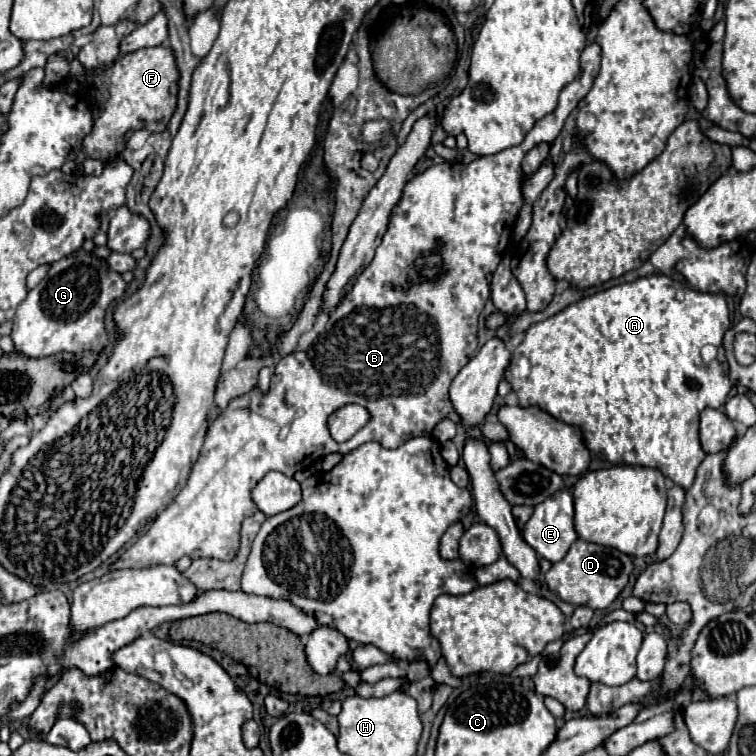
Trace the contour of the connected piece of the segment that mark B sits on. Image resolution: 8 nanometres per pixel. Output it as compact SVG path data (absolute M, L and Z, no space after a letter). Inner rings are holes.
M591 43L587 45L583 51L581 51L581 73L579 77L575 77L569 85L565 85L565 89L561 91L559 95L559 105L553 113L545 115L543 119L539 119L533 127L533 131L529 131L529 135L525 137L525 141L517 147L511 147L511 149L505 149L505 151L499 151L497 155L487 155L487 157L479 157L475 161L471 161L469 165L465 163L441 163L441 165L433 165L429 167L427 171L419 173L419 175L413 175L407 185L403 187L403 197L397 201L397 205L393 207L391 211L391 217L389 217L389 227L383 235L383 241L381 245L375 249L375 257L373 261L367 265L367 269L357 277L357 281L353 283L353 289L339 301L339 305L335 307L335 311L329 315L329 321L327 321L327 327L325 327L325 333L319 335L319 339L303 353L289 353L285 359L281 359L277 365L275 365L275 373L273 373L273 379L271 379L271 387L267 393L261 393L261 389L253 389L241 397L235 397L231 399L231 403L219 413L219 417L209 425L209 431L207 431L207 437L205 437L205 443L203 443L203 449L201 449L201 457L197 459L197 463L193 465L193 471L191 471L191 477L187 481L187 487L175 497L175 501L151 523L149 531L145 535L141 535L127 551L123 551L119 555L117 561L113 561L109 567L111 569L125 569L125 567L151 567L151 565L173 565L177 563L183 555L191 557L191 559L233 559L237 555L237 547L239 547L239 539L241 539L241 521L245 517L251 517L253 513L257 513L255 507L249 507L249 503L254 503L251 498L251 489L257 485L257 481L267 475L267 471L279 471L287 477L293 477L297 471L307 469L321 457L329 455L329 453L339 453L339 455L345 455L345 451L353 451L353 447L359 447L361 443L367 443L367 441L379 441L383 447L399 447L405 439L411 439L411 437L421 437L421 435L431 435L433 427L441 421L441 419L451 419L455 425L461 425L461 417L455 413L447 393L449 393L449 385L453 381L453 377L457 375L457 371L469 361L469 357L477 351L477 319L479 319L479 313L483 311L483 305L485 301L489 299L489 281L487 281L487 275L491 275L499 261L501 261L501 253L503 249L507 247L509 243L509 237L515 229L515 221L517 221L517 215L519 215L519 209L523 205L523 197L521 197L521 179L523 179L523 171L521 171L521 161L525 157L525 153L535 147L537 143L551 143L559 131L563 129L563 123L567 119L567 115L577 107L577 103L589 93L591 85L593 85L593 79L597 77L599 73L599 61L601 61L601 47L597 43ZM441 239L443 241L443 247L441 247L441 257L443 257L443 263L447 265L447 273L441 277L441 279L421 279L417 275L417 269L413 267L413 261L417 259L417 255L427 255L429 251L433 251L433 245L435 241ZM347 403L357 403L357 405L363 405L365 409L369 409L371 413L371 421L359 429L359 433L355 437L351 437L349 441L345 443L337 443L331 439L329 435L329 429L325 427L327 423L327 417L337 411L339 407L347 405Z

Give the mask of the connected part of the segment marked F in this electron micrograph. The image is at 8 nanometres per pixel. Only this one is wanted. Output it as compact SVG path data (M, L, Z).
M145 47L127 55L121 55L111 67L93 77L93 115L95 127L85 137L83 145L89 157L105 163L113 161L127 147L127 135L137 129L149 129L159 133L167 127L179 93L179 69L171 47Z

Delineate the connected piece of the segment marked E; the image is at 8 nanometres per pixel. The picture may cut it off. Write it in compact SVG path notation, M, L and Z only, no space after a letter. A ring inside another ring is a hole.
M557 491L543 503L535 505L535 511L523 529L523 539L547 561L561 561L577 539L571 493Z

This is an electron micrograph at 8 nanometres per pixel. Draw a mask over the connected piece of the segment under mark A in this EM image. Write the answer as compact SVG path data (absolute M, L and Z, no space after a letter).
M649 275L649 277L641 277L637 281L631 281L631 283L623 283L623 285L615 285L611 289L599 291L599 293L595 293L591 297L585 297L585 299L565 307L561 313L557 313L557 315L529 327L523 343L512 354L509 368L505 373L505 379L511 383L511 389L517 393L521 407L523 405L537 405L539 409L547 411L555 419L559 419L559 421L563 421L567 425L581 427L587 447L595 455L599 455L601 459L605 459L609 463L615 463L615 465L643 465L643 467L659 469L665 477L671 477L673 483L689 489L693 479L695 479L695 471L697 471L699 463L705 457L705 451L701 449L701 443L699 443L699 413L705 407L723 407L725 399L727 399L727 395L731 391L731 383L727 379L727 363L721 365L715 359L709 365L705 365L701 361L699 351L707 343L719 347L723 343L723 335L725 335L725 331L729 327L731 327L729 309L727 309L727 301L725 301L723 295L695 291L695 289L691 289L691 287L671 279L667 275Z

